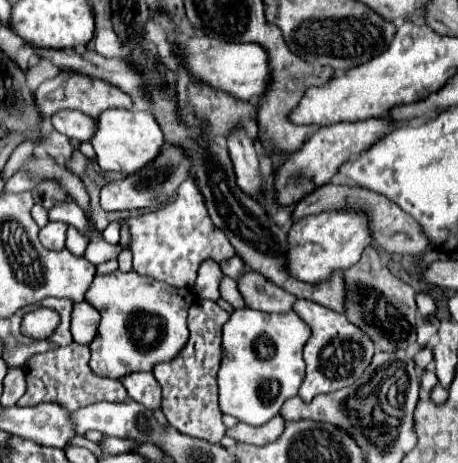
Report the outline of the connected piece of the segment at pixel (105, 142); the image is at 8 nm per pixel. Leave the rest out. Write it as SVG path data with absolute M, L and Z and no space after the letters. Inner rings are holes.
M106 109L96 119L96 135L92 137L92 147L98 157L98 165L104 171L120 171L132 173L148 165L158 153L164 143L162 129L152 113L142 111L126 111L126 109Z

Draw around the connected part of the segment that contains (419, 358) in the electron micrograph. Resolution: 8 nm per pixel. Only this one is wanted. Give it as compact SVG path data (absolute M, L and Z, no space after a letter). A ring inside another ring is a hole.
M428 345L422 347L422 349L418 349L418 353L414 355L414 361L416 361L418 369L426 369L432 363L432 349Z

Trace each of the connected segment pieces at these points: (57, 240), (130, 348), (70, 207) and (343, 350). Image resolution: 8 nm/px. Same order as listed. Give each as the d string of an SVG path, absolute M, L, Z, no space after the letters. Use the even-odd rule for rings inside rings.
M48 223L40 229L40 241L46 249L60 251L66 247L66 231L68 223Z
M114 271L110 275L96 275L92 287L86 291L86 301L96 307L100 313L100 325L96 331L96 339L90 343L92 359L90 367L96 375L104 375L110 379L120 379L134 371L152 371L152 367L160 361L170 361L178 355L180 347L188 341L188 327L186 317L190 303L186 299L194 299L190 289L176 289L168 283L160 283L156 279L148 279L146 275L138 275L136 271Z
M58 203L56 207L52 207L52 209L48 209L48 217L50 217L50 221L52 221L52 217L66 217L66 221L70 223L70 225L76 225L76 229L80 229L82 233L84 233L84 223L86 223L86 219L84 219L84 211L76 205L76 203Z
M298 299L294 303L294 311L310 325L312 335L308 343L304 345L304 361L306 361L306 379L300 387L300 397L304 401L312 401L320 393L338 391L342 387L352 385L364 369L370 365L374 347L368 335L360 331L354 323L348 323L348 317L342 313L336 313L324 305L318 305L308 299Z

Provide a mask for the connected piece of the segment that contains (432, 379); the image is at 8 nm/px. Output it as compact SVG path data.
M426 369L426 371L422 373L422 395L428 395L436 383L438 383L436 373L434 373L432 369Z

